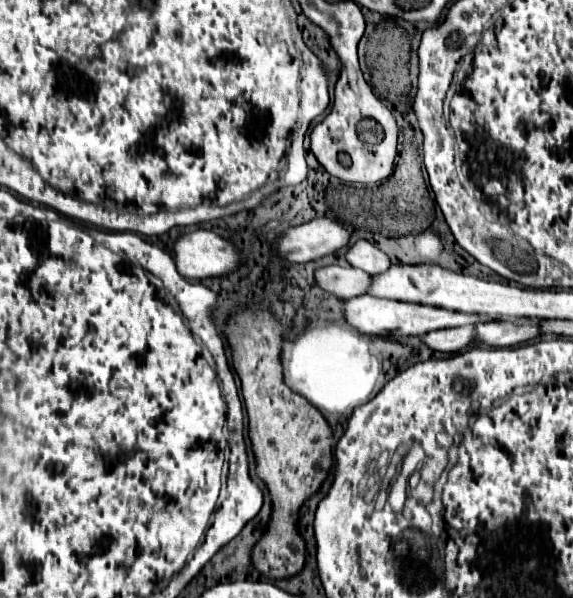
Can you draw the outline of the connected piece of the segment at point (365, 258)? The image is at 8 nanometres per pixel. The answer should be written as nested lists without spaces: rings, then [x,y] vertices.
[[[357,240],[345,254],[347,262],[355,268],[365,270],[367,274],[381,274],[391,266],[391,260],[387,254],[383,254],[379,248],[369,244],[367,240]]]

